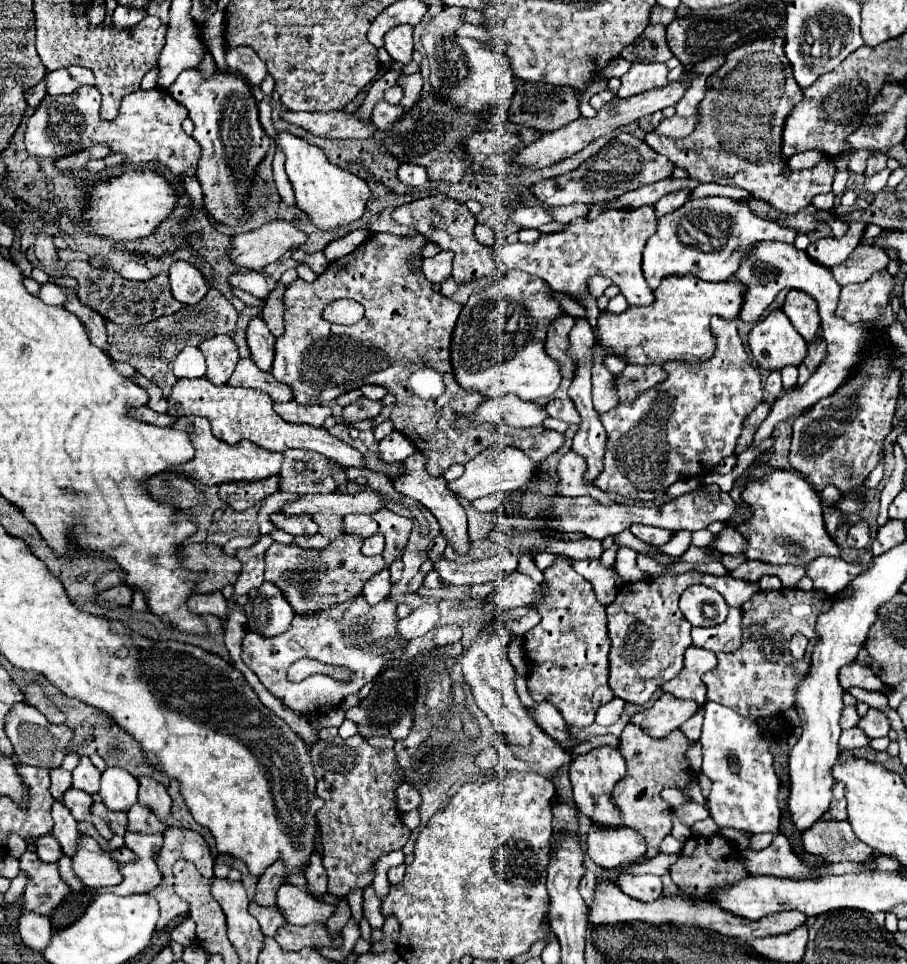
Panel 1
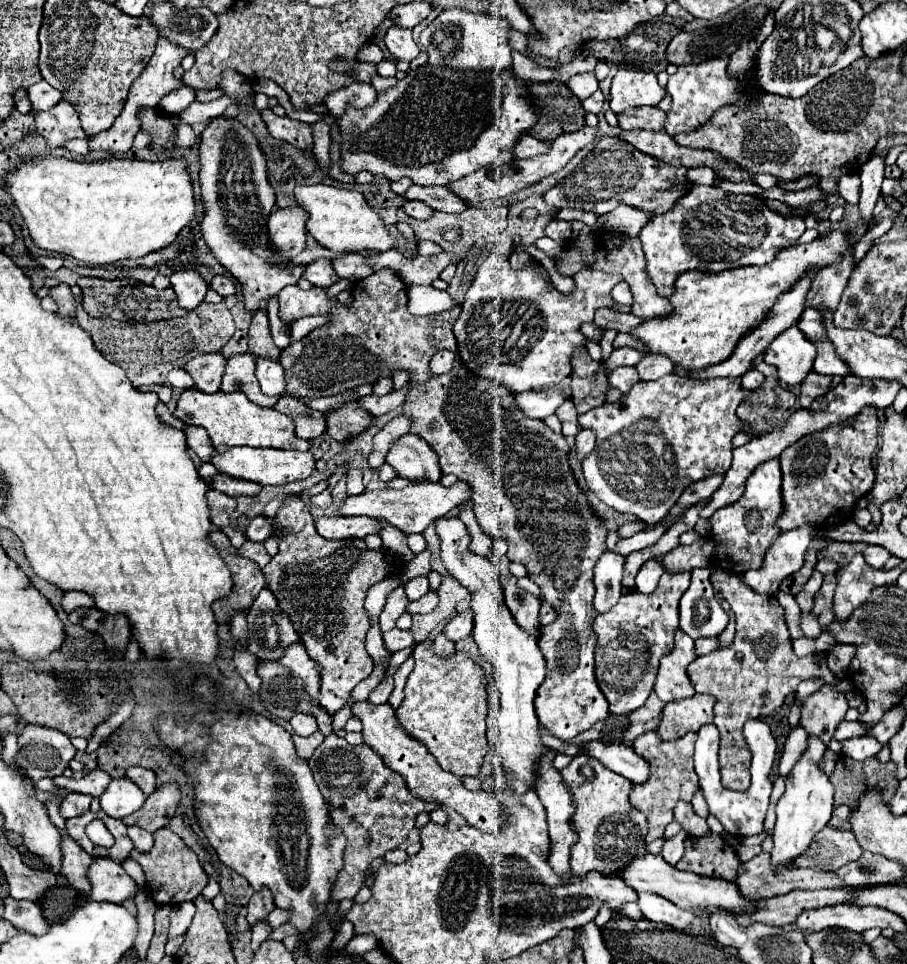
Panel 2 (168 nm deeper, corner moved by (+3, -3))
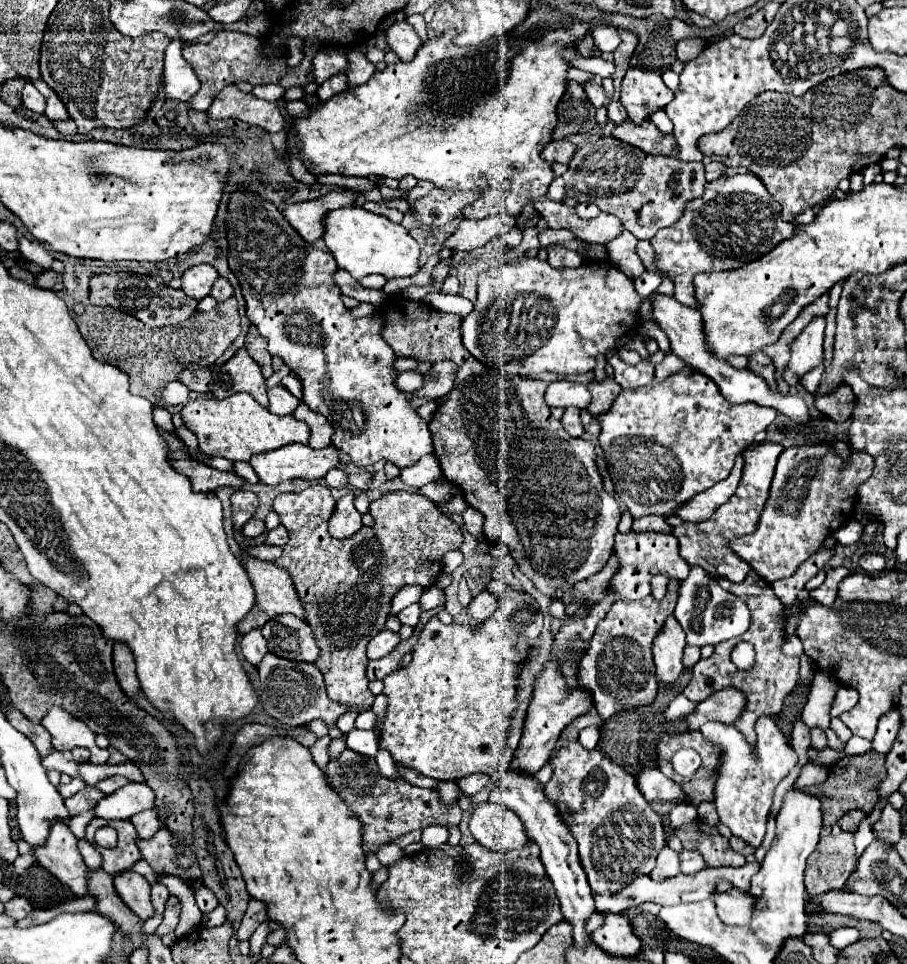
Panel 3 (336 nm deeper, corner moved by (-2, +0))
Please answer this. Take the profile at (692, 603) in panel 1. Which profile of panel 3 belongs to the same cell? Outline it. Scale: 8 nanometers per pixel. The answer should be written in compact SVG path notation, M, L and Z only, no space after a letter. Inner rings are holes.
M693 567L689 577L679 585L679 601L675 605L675 619L687 635L687 645L703 647L717 645L721 641L741 637L749 627L749 609L743 599L725 591L715 579L711 579L701 567Z

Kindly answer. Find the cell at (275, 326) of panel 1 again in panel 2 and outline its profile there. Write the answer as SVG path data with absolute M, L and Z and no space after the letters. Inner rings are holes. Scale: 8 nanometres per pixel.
M258 310L252 318L250 332L248 332L248 348L256 356L278 358L278 354L280 354L280 348L274 344L272 334L270 334L270 324L268 324L266 310Z

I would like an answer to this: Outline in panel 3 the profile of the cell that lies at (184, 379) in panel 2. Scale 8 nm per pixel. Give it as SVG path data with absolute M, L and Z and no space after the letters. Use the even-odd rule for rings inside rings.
M171 381L171 383L167 383L165 387L163 387L163 391L161 391L161 403L163 403L163 407L167 407L167 409L171 409L171 407L183 407L187 401L189 401L189 389L183 385L183 383L179 383L179 381Z

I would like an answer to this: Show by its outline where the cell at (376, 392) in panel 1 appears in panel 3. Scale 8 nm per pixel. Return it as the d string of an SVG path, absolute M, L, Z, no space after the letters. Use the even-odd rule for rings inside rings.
M405 371L397 377L395 385L401 389L401 391L417 391L419 387L423 387L423 373L419 371Z

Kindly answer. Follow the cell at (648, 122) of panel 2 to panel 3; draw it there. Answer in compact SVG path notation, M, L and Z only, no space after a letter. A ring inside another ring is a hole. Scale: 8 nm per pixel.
M611 101L607 107L609 107L609 119L611 119L613 123L621 123L621 121L627 119L627 113L625 113L625 109L621 107L619 101Z

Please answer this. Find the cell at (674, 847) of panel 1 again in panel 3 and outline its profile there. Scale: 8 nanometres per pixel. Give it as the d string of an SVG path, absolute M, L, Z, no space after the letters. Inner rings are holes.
M683 849L683 851L679 853L679 857L681 857L681 871L683 871L685 875L693 875L693 873L697 873L697 871L701 871L701 869L707 867L707 863L703 861L703 857L701 857L697 851L687 851L687 849Z

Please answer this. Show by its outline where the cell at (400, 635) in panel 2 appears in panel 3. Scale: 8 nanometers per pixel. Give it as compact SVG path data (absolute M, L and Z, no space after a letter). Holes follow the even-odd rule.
M381 631L379 635L375 635L371 639L371 643L367 645L367 657L369 659L381 659L385 655L389 655L399 643L399 635L391 633L391 631Z

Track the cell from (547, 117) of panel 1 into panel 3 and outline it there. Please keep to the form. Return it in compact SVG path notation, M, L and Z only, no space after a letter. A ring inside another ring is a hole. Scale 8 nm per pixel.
M569 81L567 93L557 105L559 123L553 129L553 139L563 139L573 133L589 133L595 125L595 105L587 99L583 85Z

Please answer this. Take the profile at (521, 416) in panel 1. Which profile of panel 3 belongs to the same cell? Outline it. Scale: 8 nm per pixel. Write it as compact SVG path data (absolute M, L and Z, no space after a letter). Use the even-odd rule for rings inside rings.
M561 379L561 381L555 381L549 385L549 389L545 393L545 401L549 407L585 409L591 401L591 393L589 393L587 385L583 385L583 383Z

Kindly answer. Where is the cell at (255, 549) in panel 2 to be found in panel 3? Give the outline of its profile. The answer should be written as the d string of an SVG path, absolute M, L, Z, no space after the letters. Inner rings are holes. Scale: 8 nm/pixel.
M279 525L279 527L275 527L273 531L269 531L269 537L267 537L267 545L279 545L279 547L283 547L285 543L287 543L287 529L283 527L283 525Z

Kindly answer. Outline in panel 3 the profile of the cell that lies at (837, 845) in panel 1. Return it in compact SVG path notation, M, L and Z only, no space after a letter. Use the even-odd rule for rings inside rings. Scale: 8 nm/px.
M853 833L823 837L807 861L805 887L809 895L821 895L827 891L843 889L845 881L855 867Z

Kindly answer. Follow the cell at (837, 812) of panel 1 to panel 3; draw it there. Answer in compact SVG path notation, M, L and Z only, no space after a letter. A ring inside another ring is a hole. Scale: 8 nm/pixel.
M849 811L849 813L845 813L845 815L837 821L837 825L839 825L843 831L855 833L857 827L859 827L859 821L861 821L863 817L867 817L863 811Z

